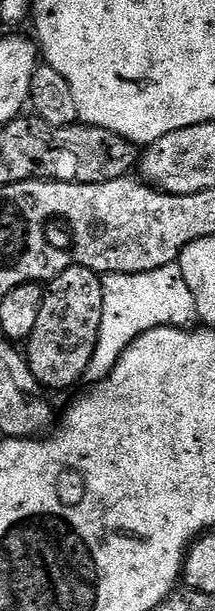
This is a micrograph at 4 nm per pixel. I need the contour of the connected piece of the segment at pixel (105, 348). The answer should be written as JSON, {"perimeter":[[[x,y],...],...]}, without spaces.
{"perimeter":[[[177,264],[157,268],[153,272],[106,275],[103,278],[101,332],[85,375],[86,381],[94,384],[107,378],[119,357],[129,348],[129,344],[133,344],[133,340],[137,340],[137,336],[162,326],[187,328],[196,318],[193,292],[189,292],[189,284],[185,284]]]}

